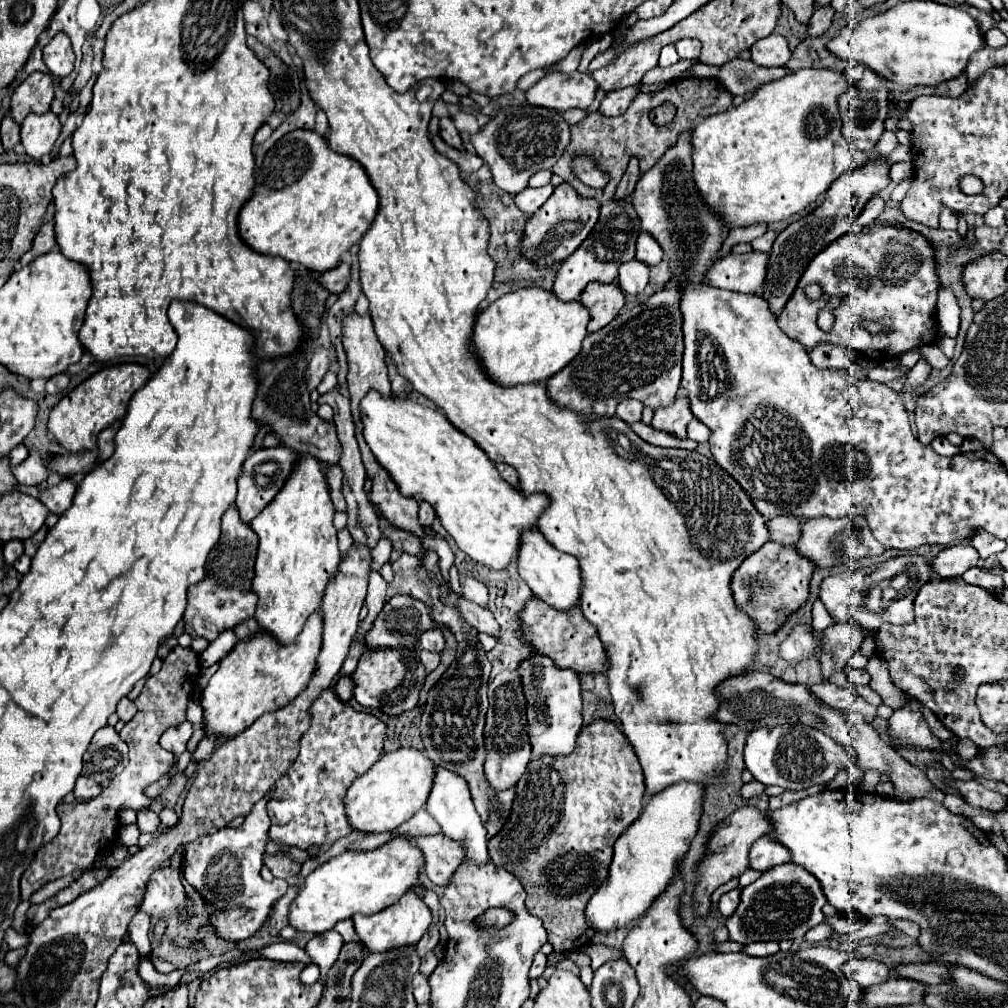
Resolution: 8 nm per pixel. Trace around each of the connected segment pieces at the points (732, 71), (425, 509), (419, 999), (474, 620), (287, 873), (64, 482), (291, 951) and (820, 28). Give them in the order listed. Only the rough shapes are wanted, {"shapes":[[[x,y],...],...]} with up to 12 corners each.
{"shapes":[[[731,59],[719,81],[733,95],[745,95],[783,79],[785,67],[759,67]],[[429,503],[419,505],[419,523],[431,527],[435,509]],[[417,973],[413,979],[415,1003],[429,1001],[427,977]],[[445,589],[463,617],[499,641],[499,623],[487,607],[475,605]],[[265,853],[269,871],[287,879],[299,873],[301,863],[283,853]],[[61,479],[43,489],[39,501],[55,515],[71,507],[75,485]],[[271,943],[259,955],[273,961],[313,963],[295,943]],[[817,5],[807,25],[809,37],[823,35],[833,19],[831,5]]]}

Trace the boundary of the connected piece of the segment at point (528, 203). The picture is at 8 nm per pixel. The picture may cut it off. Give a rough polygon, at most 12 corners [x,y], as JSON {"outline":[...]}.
{"outline":[[553,185],[523,189],[515,205],[533,215],[553,193]]}

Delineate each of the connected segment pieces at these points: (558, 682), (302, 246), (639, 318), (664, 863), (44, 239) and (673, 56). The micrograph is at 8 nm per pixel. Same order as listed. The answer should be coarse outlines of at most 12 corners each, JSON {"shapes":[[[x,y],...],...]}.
{"shapes":[[[533,655],[519,667],[533,759],[569,755],[579,675]],[[315,131],[267,151],[239,211],[257,253],[325,273],[377,191]],[[683,287],[583,339],[547,395],[587,421],[681,383]],[[701,783],[653,795],[615,841],[587,921],[633,923],[699,829]],[[53,223],[37,231],[31,249],[45,255],[55,247]],[[673,45],[663,47],[659,67],[669,67],[679,61]]]}

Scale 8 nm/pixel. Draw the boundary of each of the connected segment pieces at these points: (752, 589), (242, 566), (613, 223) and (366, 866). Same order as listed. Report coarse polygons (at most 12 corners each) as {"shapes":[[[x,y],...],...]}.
{"shapes":[[[765,543],[731,577],[759,633],[777,633],[809,597],[813,565]],[[231,505],[185,633],[217,639],[255,615],[257,535]],[[631,199],[601,205],[599,221],[561,263],[555,297],[613,283],[641,231]],[[409,837],[341,853],[305,879],[289,925],[319,935],[419,883]]]}

